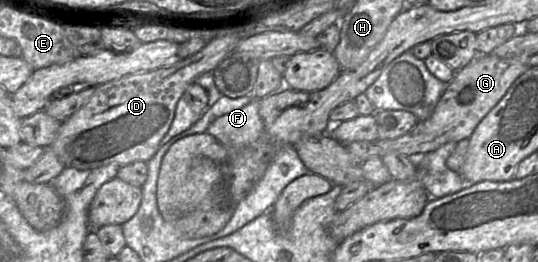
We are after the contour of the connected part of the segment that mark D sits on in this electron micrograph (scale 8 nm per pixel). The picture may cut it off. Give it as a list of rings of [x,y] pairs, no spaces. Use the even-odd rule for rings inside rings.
[[[226,35],[210,40],[201,51],[193,56],[155,70],[128,74],[99,86],[89,101],[68,117],[49,147],[65,167],[92,169],[111,163],[127,165],[136,161],[149,161],[161,146],[161,140],[168,132],[174,119],[176,105],[188,86],[207,72],[212,72],[231,52],[241,39]]]

